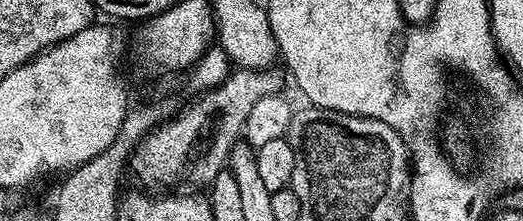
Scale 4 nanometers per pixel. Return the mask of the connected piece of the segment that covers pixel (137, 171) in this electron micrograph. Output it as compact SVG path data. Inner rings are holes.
M234 68L226 76L225 82L213 89L204 90L185 110L161 122L157 128L141 138L137 148L133 150L128 162L128 172L137 176L141 185L146 185L149 191L173 191L176 185L202 185L208 187L213 184L215 175L219 175L226 168L229 152L233 150L234 142L244 134L247 115L255 102L263 99L263 95L281 93L281 77L276 68L243 69Z

